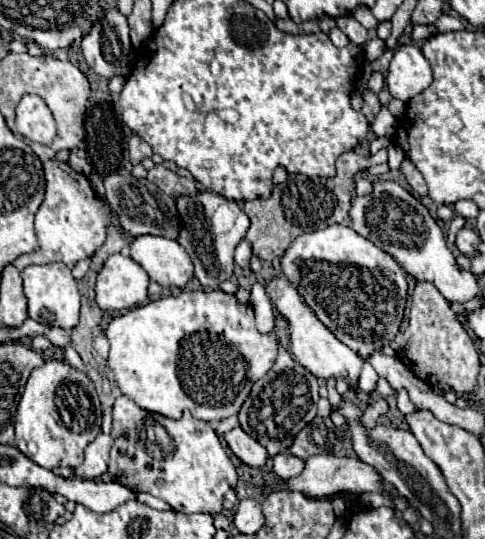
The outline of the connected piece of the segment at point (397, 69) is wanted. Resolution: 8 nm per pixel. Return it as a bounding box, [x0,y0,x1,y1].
[385,44,433,102]

